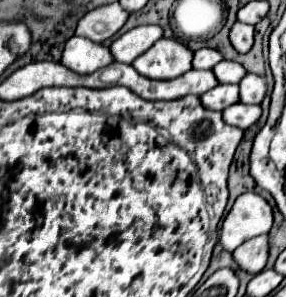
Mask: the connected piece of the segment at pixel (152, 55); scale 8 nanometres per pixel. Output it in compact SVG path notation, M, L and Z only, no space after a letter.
M161 39L149 53L143 53L133 61L137 73L149 79L175 79L187 73L193 65L193 51L177 39Z

